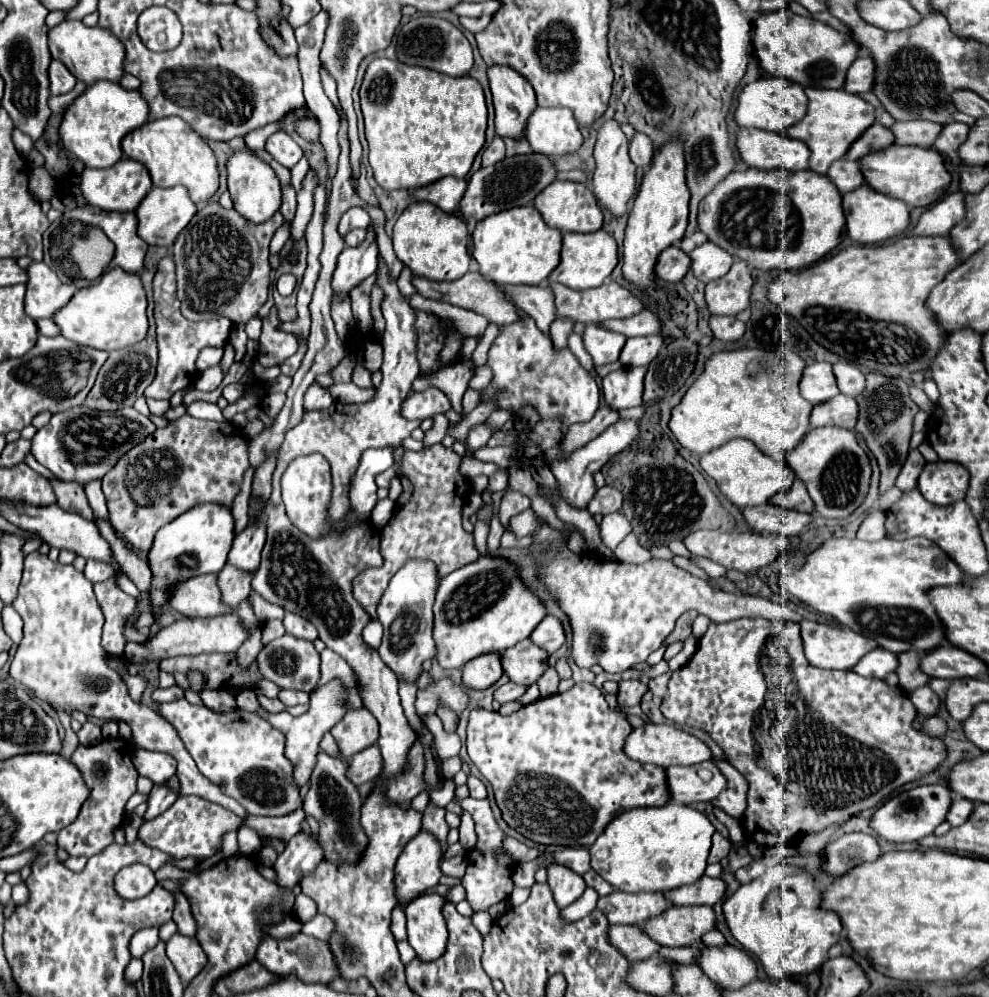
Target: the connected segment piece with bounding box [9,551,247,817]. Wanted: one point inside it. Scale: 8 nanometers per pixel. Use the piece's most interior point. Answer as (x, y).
(60, 658)

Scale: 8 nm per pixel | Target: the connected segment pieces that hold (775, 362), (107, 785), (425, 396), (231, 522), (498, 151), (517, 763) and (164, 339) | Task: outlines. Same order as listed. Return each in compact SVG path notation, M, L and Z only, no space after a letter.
M737 349L721 351L705 361L703 373L691 383L681 403L673 407L669 429L677 441L693 453L709 453L721 447L725 441L743 437L753 441L765 455L783 459L787 451L797 447L809 431L809 411L813 405L799 395L799 381L805 369L805 361L791 349L763 351L763 349Z
M107 739L89 747L79 745L71 761L81 769L83 779L91 789L91 795L81 807L79 817L59 833L57 845L63 847L69 855L93 857L113 843L113 831L123 823L125 803L135 793L139 775L131 761L131 745L121 739Z
M431 387L427 391L421 393L413 393L411 397L405 399L403 403L403 417L407 419L427 419L433 417L437 413L447 413L451 409L451 401L447 399L447 395L437 389Z
M197 503L179 515L169 525L157 531L153 547L149 551L149 561L153 567L153 583L151 583L151 603L163 605L169 597L169 587L173 583L185 581L193 575L201 573L219 573L227 561L229 547L235 537L235 519L231 507L221 507L217 503Z
M495 137L493 143L483 151L483 155L481 155L481 165L483 165L483 167L495 165L495 163L499 163L503 157L505 157L503 139L501 139L501 137Z
M575 683L569 691L537 699L509 717L485 709L471 711L465 745L475 767L491 783L497 807L511 829L541 845L589 847L621 811L669 803L665 769L633 763L625 755L623 743L629 733L625 713L609 709L601 689L591 683Z
M165 257L159 263L159 271L153 279L153 295L155 295L155 319L157 319L157 343L159 343L159 363L157 363L157 375L153 383L145 389L145 397L153 399L171 399L177 391L189 389L191 383L197 377L197 355L205 347L223 347L229 339L229 333L233 329L233 323L229 319L213 319L209 323L191 323L187 321L179 311L179 301L175 295L175 263L169 257Z

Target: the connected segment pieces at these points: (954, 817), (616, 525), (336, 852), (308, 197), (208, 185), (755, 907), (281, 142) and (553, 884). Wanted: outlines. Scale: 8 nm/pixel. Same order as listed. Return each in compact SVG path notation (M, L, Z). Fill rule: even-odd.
M953 797L945 821L947 821L951 827L959 827L961 823L965 823L965 821L969 819L969 813L971 813L971 811L973 811L973 803L971 803L971 801L967 801L967 799L963 799L963 797Z
M619 512L604 515L599 529L603 543L612 551L632 532L629 521Z
M319 751L309 779L311 785L303 799L303 811L319 821L321 845L325 847L325 857L329 857L333 863L351 863L353 859L359 859L361 851L365 851L367 845L367 837L359 823L363 799L359 797L357 787L345 777L345 769L347 765L341 759Z
M309 171L305 181L303 181L303 189L297 193L297 215L295 215L295 221L291 223L291 227L293 227L293 241L295 243L305 235L305 227L311 221L313 189L315 189L315 175L313 175L313 171Z
M181 117L149 121L143 127L129 133L123 139L121 147L125 157L141 161L149 169L155 187L185 185L193 203L209 201L219 189L219 169L213 149L203 141L201 135L193 133L193 129Z
M775 865L759 879L741 885L725 899L723 917L729 933L759 959L767 977L775 981L819 971L843 931L839 917L821 909L821 893L815 891L813 877L805 869L787 865Z
M279 131L279 133L271 135L269 141L267 141L267 145L265 145L265 149L269 151L269 155L275 161L279 161L281 165L285 165L289 169L303 157L303 149L285 131Z
M549 865L547 867L547 883L553 891L553 899L557 907L567 907L575 899L579 899L585 891L585 881L577 873L569 871L567 867L561 865Z

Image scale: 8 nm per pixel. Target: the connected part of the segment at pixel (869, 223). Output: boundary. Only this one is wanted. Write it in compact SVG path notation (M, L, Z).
M867 183L863 187L857 187L855 191L843 195L843 209L845 209L845 217L847 217L847 233L853 241L857 241L861 245L883 243L887 239L903 235L905 229L909 227L907 205L901 199L895 199L895 197L875 191Z

